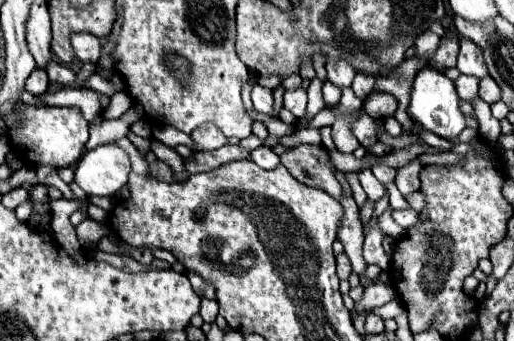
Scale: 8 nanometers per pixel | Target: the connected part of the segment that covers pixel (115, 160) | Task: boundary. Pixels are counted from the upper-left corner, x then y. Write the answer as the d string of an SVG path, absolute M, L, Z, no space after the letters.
M113 144L87 150L75 168L75 182L87 196L113 198L125 184L129 174L127 154Z

